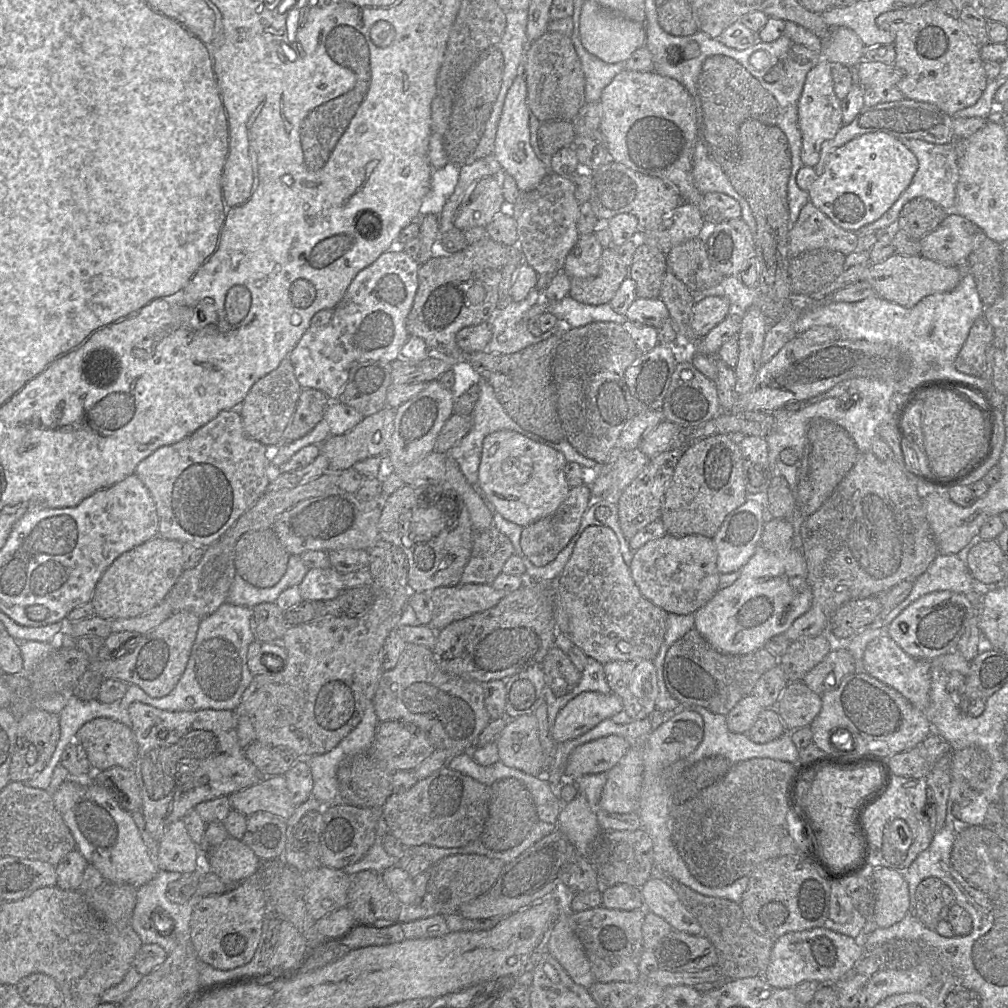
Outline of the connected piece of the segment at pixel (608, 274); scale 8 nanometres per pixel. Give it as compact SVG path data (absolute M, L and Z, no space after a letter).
M605 247L598 273L591 278L570 278L568 296L583 304L607 304L628 277L628 268L620 259L617 247Z

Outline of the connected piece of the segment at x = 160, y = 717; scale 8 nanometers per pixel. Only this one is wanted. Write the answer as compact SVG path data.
M133 702L129 715L138 746L134 772L142 795L141 812L157 842L172 823L183 820L199 803L230 796L264 779L245 756L232 710L172 712Z

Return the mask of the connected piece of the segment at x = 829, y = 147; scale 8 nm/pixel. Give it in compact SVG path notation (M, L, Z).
M907 97L901 100L882 102L872 106L864 105L849 124L843 124L833 138L823 142L820 151L820 159L814 166L816 175L822 174L827 158L833 150L865 133L884 132L898 139L921 139L931 143L945 144L953 143L957 140L966 140L983 127L988 119L990 118L979 116L950 116L935 104L909 99Z

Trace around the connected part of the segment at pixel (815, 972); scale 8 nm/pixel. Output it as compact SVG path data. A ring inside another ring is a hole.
M825 927L786 933L773 942L769 965L763 979L775 988L795 988L804 981L834 984L863 955L861 932L856 938L834 932Z

